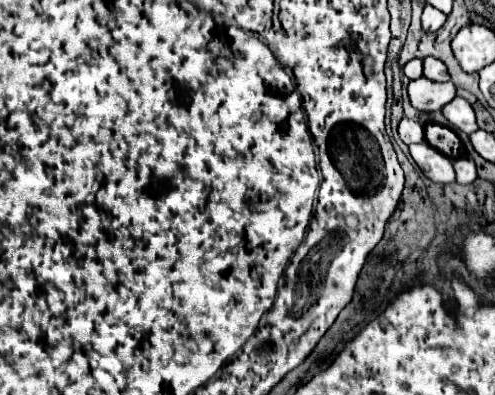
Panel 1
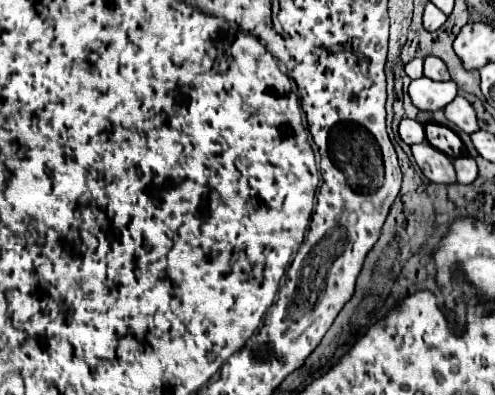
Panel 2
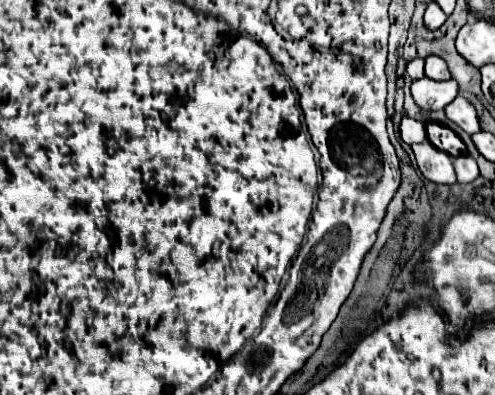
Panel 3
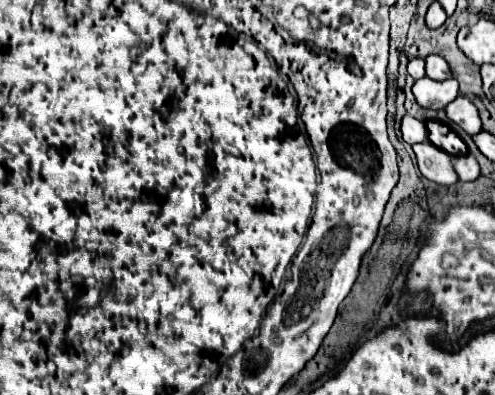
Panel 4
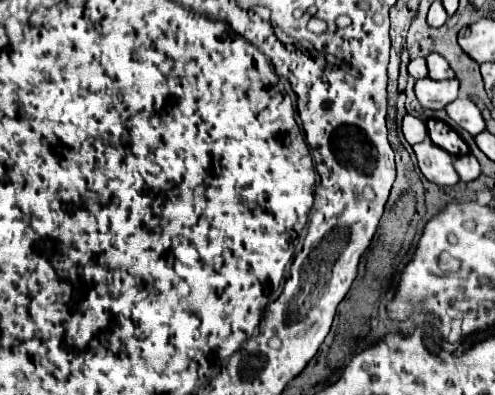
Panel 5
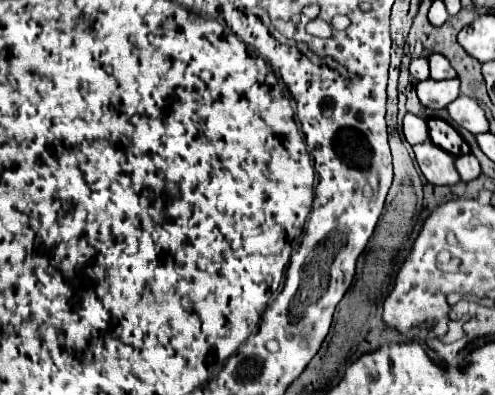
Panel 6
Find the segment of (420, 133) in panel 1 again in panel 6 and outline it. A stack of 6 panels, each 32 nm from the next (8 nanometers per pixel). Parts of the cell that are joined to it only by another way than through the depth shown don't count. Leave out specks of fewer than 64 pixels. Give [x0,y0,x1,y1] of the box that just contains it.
[404,114,428,144]

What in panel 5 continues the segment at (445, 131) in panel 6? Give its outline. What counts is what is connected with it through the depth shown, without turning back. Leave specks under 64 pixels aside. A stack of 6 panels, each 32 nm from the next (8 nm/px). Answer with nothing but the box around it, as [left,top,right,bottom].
[426,119,469,156]

